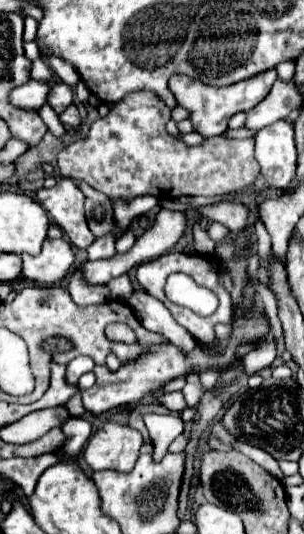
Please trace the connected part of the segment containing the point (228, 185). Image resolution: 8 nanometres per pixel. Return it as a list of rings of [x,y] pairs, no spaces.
[[[131,91],[109,115],[99,117],[89,135],[69,143],[57,155],[57,167],[63,177],[85,181],[111,201],[131,201],[139,195],[161,199],[179,199],[181,195],[215,197],[235,193],[253,185],[259,175],[259,163],[253,155],[255,139],[211,137],[199,147],[189,147],[181,139],[167,133],[165,123],[171,109],[153,91]]]

